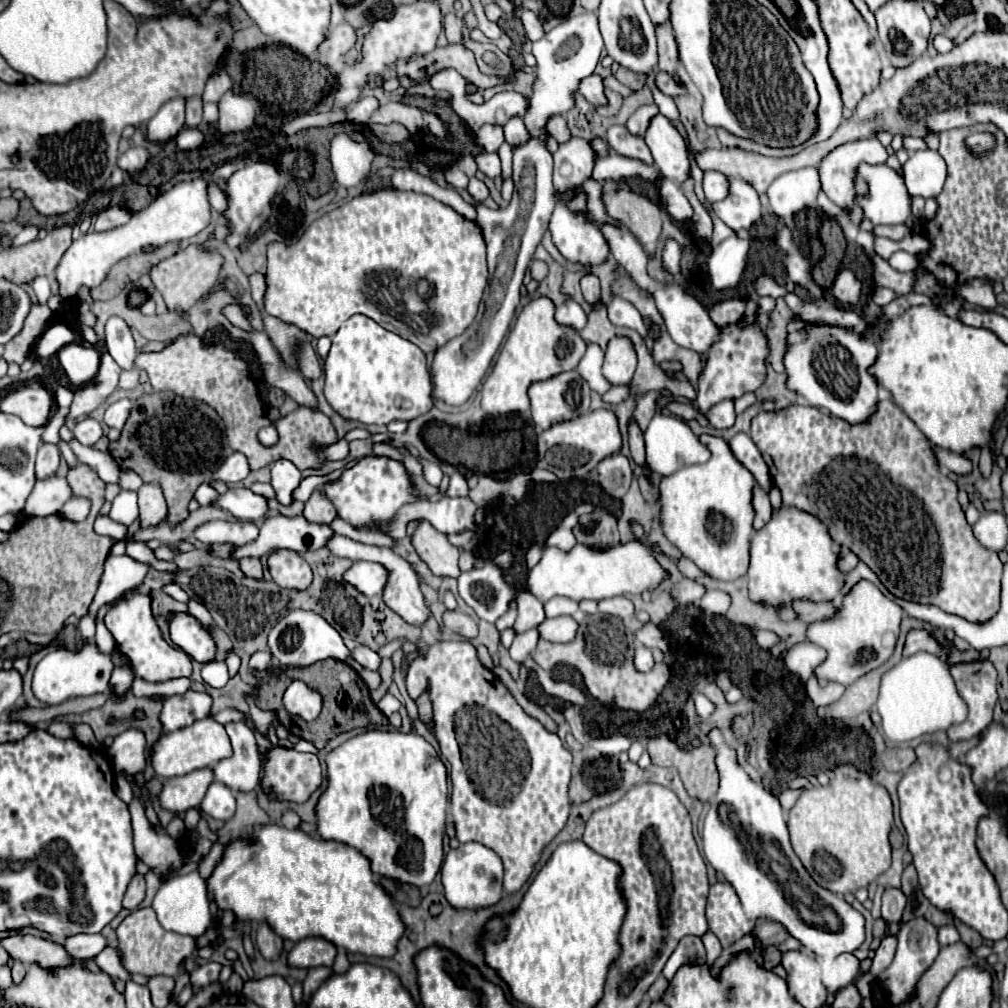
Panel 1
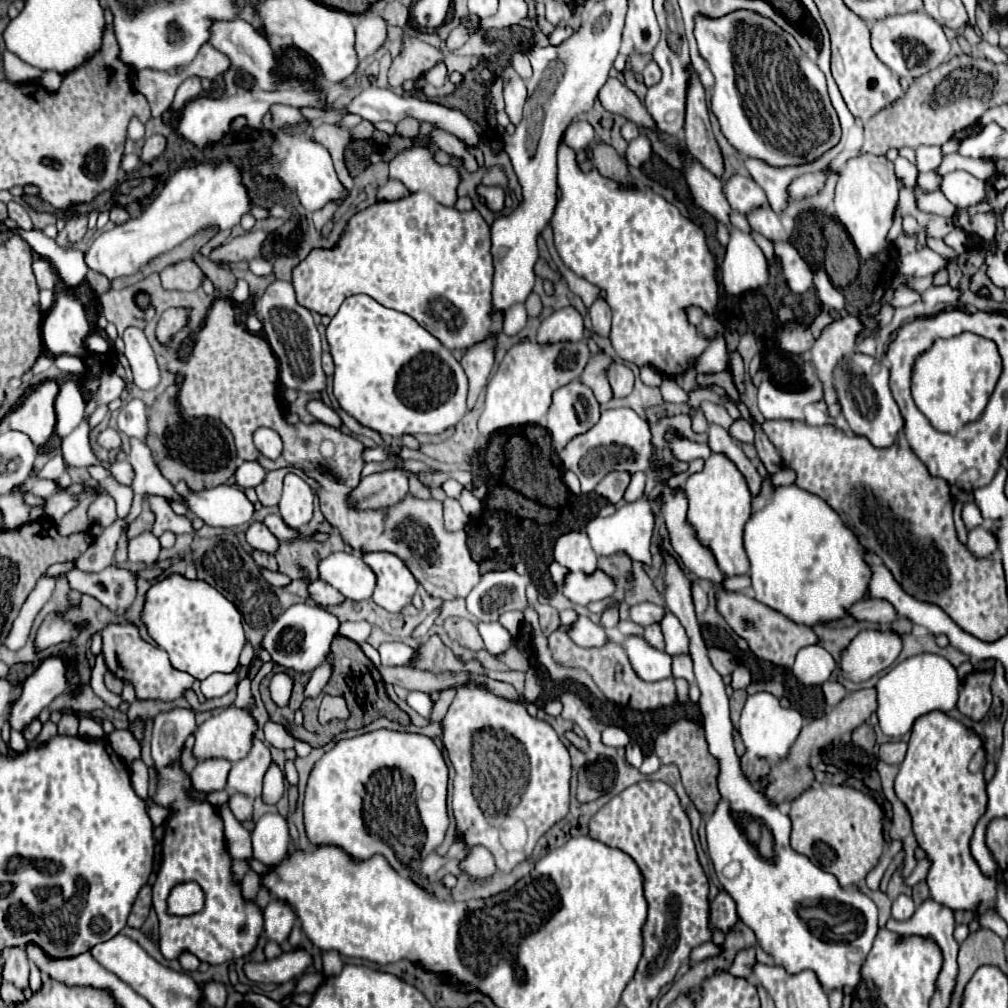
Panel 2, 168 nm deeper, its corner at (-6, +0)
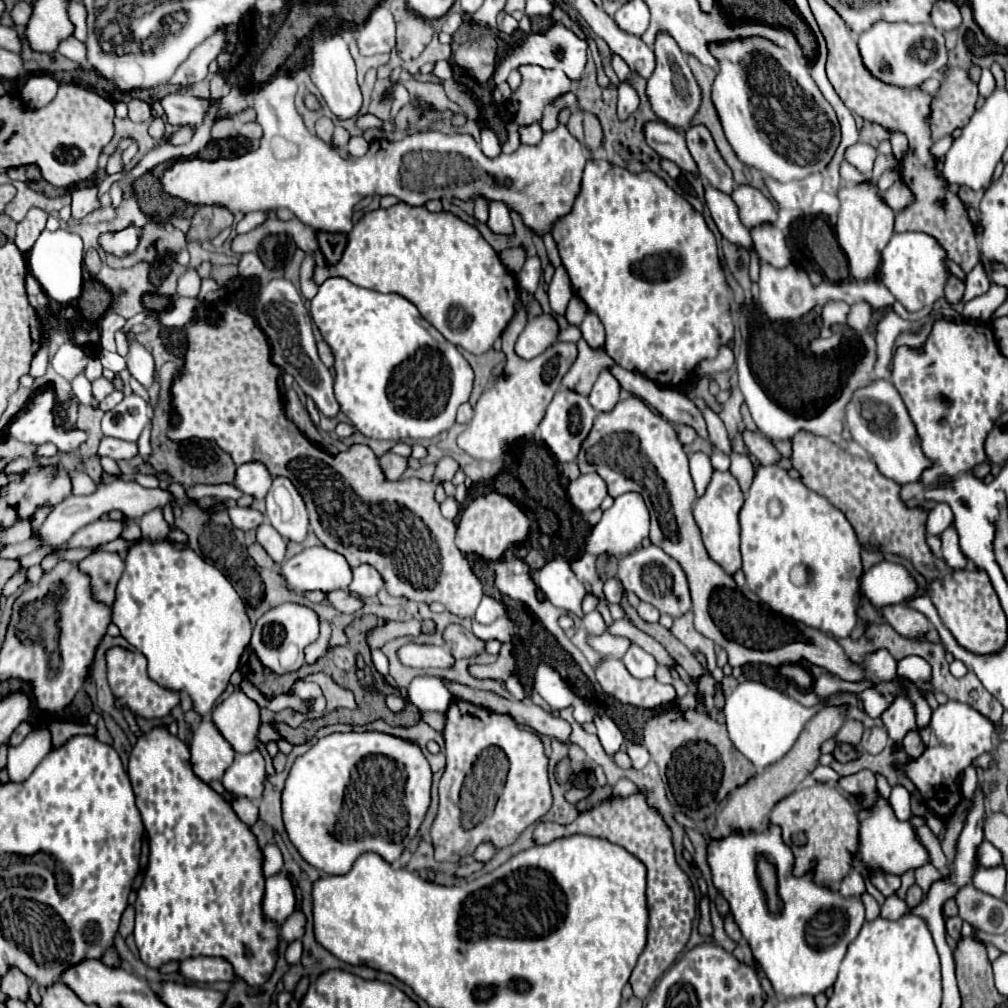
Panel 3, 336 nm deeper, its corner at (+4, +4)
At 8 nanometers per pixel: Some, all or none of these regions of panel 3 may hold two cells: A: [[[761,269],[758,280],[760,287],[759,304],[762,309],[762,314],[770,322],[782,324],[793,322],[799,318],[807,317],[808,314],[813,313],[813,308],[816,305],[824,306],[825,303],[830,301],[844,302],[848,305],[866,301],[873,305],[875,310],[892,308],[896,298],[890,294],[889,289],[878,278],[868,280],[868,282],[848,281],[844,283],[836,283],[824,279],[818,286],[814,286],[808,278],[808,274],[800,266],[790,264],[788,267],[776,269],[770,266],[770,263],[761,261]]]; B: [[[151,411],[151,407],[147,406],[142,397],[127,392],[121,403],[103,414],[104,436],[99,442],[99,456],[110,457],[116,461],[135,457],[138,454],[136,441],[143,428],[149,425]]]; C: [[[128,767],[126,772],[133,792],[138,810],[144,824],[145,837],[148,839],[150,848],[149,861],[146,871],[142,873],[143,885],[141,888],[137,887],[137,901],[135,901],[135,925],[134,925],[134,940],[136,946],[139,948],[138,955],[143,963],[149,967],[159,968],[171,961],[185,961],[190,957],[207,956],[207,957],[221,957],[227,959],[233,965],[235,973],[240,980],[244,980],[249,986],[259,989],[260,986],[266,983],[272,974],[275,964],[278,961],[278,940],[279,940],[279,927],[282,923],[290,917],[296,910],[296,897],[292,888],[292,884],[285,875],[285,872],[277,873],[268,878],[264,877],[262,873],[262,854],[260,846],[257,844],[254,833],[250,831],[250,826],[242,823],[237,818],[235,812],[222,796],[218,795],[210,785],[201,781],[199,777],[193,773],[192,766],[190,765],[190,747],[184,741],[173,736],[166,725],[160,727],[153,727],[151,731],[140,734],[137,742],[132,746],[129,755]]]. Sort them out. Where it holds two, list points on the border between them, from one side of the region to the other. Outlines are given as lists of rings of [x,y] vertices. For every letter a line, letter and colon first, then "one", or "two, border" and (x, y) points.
A: one
B: two, border (104, 436), (108, 435), (135, 442)
C: two, border (266, 878), (264, 880), (260, 907), (262, 913), (278, 927)

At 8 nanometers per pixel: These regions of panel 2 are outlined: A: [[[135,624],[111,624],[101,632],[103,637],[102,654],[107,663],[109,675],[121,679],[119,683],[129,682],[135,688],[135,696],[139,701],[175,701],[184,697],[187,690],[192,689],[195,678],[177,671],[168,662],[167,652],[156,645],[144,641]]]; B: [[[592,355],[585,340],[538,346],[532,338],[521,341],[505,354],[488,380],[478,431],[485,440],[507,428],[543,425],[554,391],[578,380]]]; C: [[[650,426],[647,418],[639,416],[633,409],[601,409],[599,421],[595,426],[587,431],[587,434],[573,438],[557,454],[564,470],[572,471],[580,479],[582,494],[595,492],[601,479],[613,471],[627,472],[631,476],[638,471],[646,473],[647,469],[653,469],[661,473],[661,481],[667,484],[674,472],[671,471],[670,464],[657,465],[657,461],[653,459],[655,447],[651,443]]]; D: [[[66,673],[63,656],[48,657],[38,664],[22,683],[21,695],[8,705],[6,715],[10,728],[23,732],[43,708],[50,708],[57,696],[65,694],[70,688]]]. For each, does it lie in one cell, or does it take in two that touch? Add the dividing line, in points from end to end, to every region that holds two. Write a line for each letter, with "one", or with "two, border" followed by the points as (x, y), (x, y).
A: one
B: one
C: one
D: one

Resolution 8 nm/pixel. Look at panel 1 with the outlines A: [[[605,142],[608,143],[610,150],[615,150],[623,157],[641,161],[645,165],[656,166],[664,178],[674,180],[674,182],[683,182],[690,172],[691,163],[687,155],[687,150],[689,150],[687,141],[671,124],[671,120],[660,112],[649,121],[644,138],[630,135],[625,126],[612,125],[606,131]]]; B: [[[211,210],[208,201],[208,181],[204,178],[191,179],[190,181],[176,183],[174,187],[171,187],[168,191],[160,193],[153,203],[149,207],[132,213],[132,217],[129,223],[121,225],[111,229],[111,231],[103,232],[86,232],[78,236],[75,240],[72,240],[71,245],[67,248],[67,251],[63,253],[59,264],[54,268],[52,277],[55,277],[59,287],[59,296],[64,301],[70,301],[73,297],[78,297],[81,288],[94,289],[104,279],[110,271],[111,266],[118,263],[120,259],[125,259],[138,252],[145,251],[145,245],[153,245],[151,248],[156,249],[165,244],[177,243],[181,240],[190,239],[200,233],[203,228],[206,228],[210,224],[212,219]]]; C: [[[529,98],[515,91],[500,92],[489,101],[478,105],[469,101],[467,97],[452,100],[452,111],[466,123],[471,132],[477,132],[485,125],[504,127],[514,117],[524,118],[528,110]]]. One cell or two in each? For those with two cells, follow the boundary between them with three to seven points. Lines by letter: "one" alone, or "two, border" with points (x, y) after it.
A: two, border (644, 138), (650, 152), (654, 165)
B: one
C: one

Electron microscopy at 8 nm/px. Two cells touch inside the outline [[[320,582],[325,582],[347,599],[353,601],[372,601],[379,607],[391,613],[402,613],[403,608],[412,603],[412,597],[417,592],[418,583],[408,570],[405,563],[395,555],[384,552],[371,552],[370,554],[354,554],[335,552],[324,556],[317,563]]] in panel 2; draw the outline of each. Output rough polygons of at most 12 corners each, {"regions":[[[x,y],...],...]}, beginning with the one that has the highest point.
{"regions":[[[359,554],[317,563],[320,582],[347,599],[371,601],[375,573]],[[384,552],[362,554],[375,573],[371,601],[391,613],[412,603],[418,583]]]}

